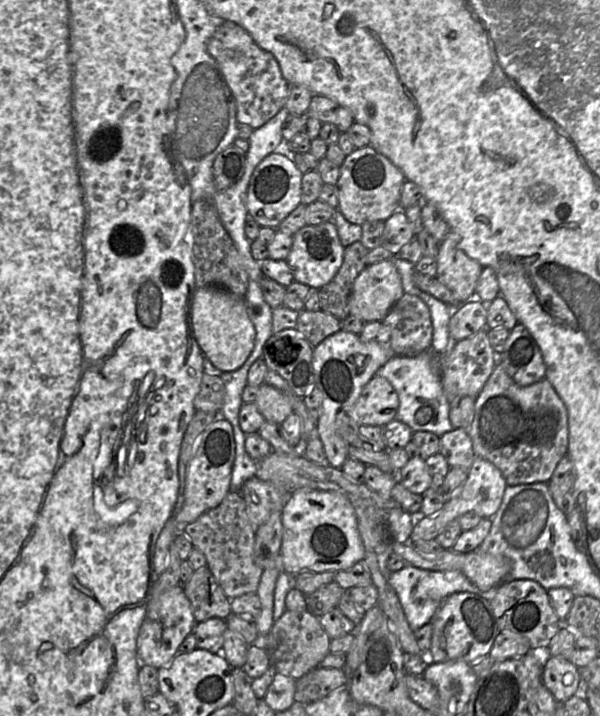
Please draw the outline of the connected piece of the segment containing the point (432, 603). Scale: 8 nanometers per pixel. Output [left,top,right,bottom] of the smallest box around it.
[390,564,494,632]

